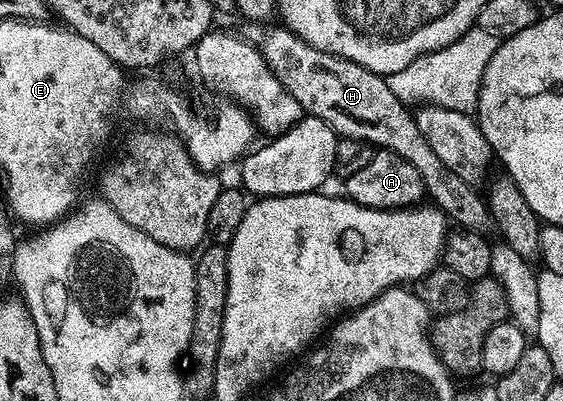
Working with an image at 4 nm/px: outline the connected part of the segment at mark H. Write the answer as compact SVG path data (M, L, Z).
M281 23L266 24L247 24L245 40L262 56L272 75L280 79L284 91L300 103L303 114L322 119L342 137L355 137L379 150L408 159L408 163L420 171L420 179L424 179L426 197L434 200L431 202L455 226L482 231L486 224L491 224L487 198L483 194L481 197L475 186L460 179L456 171L440 163L436 151L432 151L428 139L420 131L417 116L405 103L396 99L396 95L392 95L392 87L388 87L383 74L373 73L348 59L322 52L301 41Z

